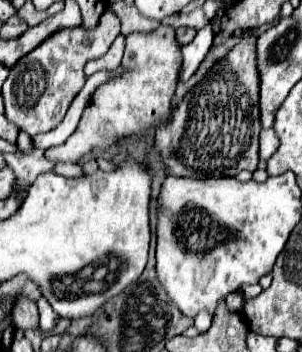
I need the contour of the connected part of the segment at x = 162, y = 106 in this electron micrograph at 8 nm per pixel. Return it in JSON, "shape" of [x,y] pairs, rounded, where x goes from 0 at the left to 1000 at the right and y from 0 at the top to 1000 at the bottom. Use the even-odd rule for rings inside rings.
{"shape":[[[530,71],[497,94],[444,88],[417,105],[417,145],[404,190],[424,196],[417,213],[344,236],[305,276],[305,293],[278,315],[258,366],[225,389],[212,412],[152,429],[179,463],[258,463],[311,418],[364,418],[397,389],[457,384],[470,366],[523,361],[556,344],[556,315],[570,315],[570,270],[589,236],[589,202],[603,185],[603,145],[576,111],[576,77]]]}

